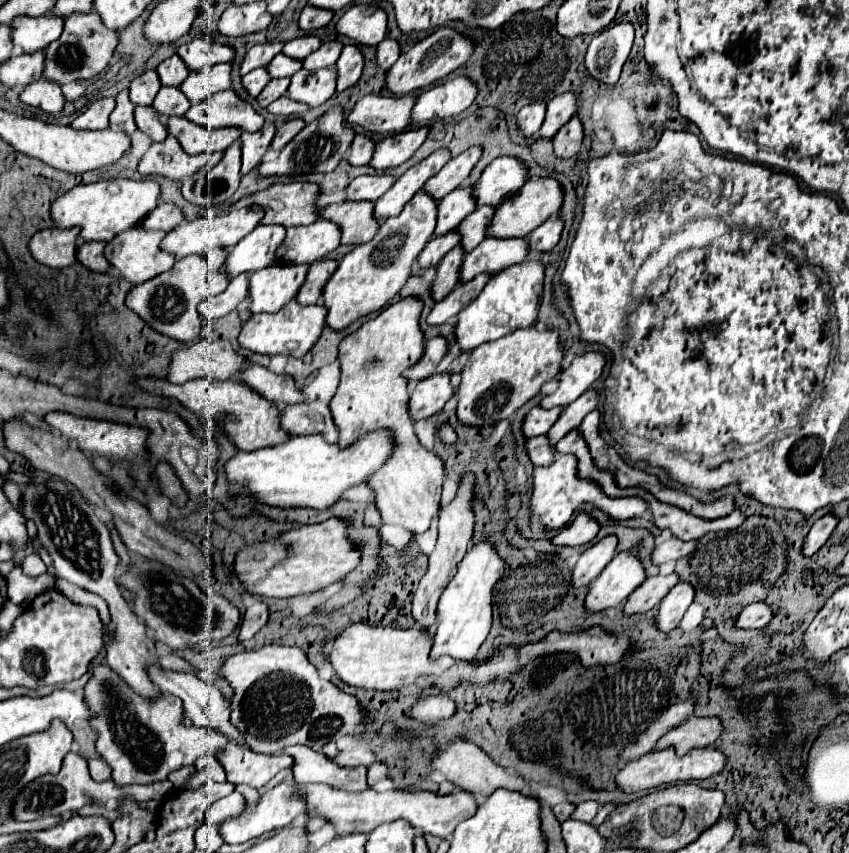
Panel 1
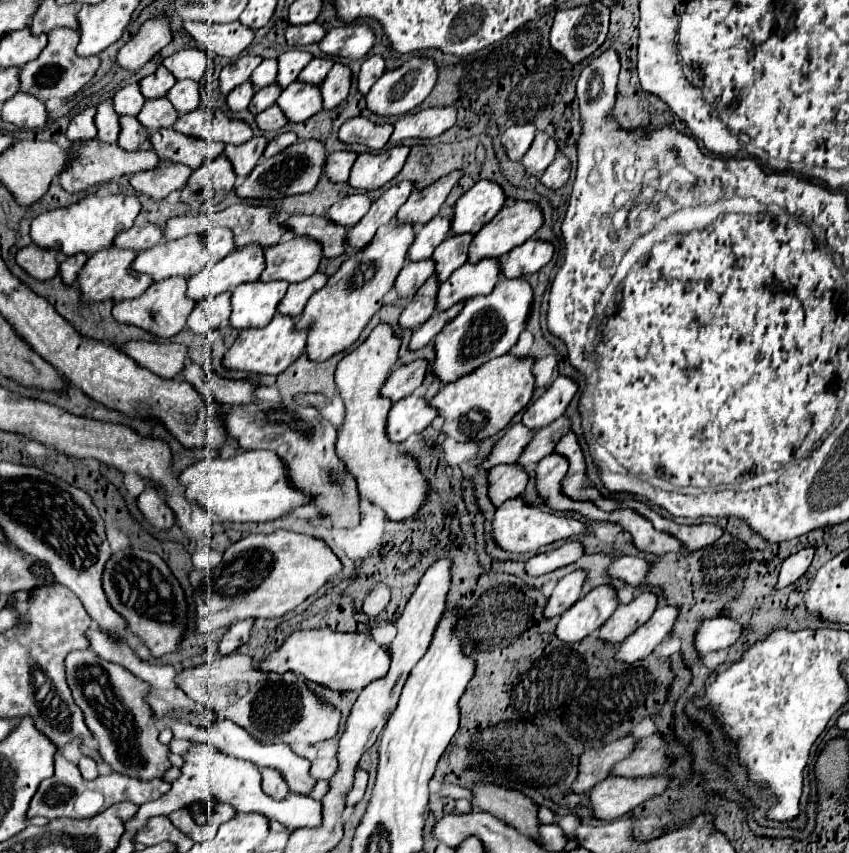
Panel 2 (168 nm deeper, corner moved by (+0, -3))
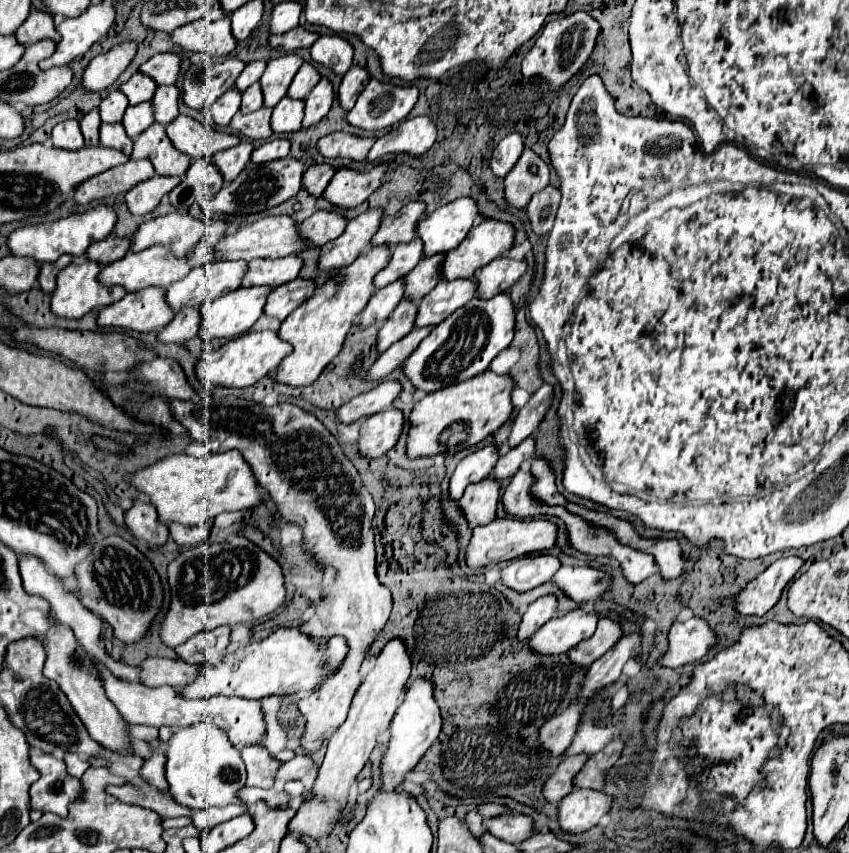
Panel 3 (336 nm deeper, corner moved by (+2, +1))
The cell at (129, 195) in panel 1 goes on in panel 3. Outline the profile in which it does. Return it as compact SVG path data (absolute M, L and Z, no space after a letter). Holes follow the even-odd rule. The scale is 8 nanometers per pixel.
M98 204L82 214L70 214L66 218L54 220L54 222L42 222L42 224L32 224L32 226L22 226L14 230L8 238L8 248L10 254L16 256L30 256L38 260L40 264L44 262L56 262L62 254L72 254L72 256L84 256L88 246L96 240L106 238L114 226L116 226L116 210L114 206L108 204Z

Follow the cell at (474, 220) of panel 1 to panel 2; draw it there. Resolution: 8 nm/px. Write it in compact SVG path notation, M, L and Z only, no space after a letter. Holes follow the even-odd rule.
M462 234L462 236L452 236L444 240L432 254L434 258L434 274L438 278L438 284L446 280L456 268L460 268L466 258L468 258L468 246L474 234Z

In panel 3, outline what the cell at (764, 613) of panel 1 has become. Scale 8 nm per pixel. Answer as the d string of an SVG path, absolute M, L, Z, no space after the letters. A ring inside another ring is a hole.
M692 616L676 620L676 624L672 624L668 632L668 640L670 646L660 664L682 668L690 662L698 662L704 654L708 654L708 650L718 644L718 634L706 620Z

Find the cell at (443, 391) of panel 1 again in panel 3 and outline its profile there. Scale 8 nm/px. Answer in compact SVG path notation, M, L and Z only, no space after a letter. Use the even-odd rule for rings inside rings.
M390 408L366 418L360 426L358 448L360 454L366 458L384 456L390 448L396 446L404 430L404 416L402 410Z

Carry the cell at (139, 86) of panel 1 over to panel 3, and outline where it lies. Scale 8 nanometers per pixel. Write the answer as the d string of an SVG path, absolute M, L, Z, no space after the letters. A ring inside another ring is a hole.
M120 90L110 92L100 104L102 122L120 122L126 108L128 108L128 98Z

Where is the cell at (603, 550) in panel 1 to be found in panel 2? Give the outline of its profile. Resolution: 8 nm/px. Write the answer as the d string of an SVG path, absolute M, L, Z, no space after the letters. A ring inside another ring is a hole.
M580 570L564 576L556 584L554 592L550 594L542 616L546 616L546 620L554 620L554 618L562 616L582 596L582 584L584 584L584 572L580 572Z

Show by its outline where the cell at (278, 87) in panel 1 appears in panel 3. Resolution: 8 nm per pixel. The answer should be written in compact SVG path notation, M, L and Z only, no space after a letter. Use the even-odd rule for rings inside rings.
M256 82L256 84L252 84L252 86L242 94L242 108L240 108L240 112L242 112L242 114L254 112L254 110L262 108L262 104L264 104L262 88L260 88L260 84Z

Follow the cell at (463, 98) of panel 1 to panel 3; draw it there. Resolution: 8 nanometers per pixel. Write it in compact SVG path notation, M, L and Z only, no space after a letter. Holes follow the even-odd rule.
M428 116L406 118L376 140L368 160L376 160L388 152L408 152L412 156L422 156L436 142L436 134L438 128Z

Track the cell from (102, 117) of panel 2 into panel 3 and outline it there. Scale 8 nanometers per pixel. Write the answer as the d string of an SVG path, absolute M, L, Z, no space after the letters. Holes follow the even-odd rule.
M98 108L84 114L80 128L82 128L82 134L84 134L86 146L98 146L100 144L100 124L102 122L100 122L100 110Z

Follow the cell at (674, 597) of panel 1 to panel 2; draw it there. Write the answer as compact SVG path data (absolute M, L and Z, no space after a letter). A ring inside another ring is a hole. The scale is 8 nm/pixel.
M672 606L658 608L646 624L642 624L634 634L630 634L618 646L614 658L618 662L634 664L634 662L646 658L648 654L652 654L656 644L660 644L660 640L670 634L670 630L676 622L676 616L678 616L678 608L672 608Z

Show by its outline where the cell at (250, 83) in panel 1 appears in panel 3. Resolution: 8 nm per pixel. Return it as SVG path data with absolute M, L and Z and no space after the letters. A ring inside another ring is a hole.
M230 88L228 92L224 92L212 106L210 106L210 114L214 118L214 122L218 126L226 126L232 116L240 110L240 102L242 102L242 92L236 88Z

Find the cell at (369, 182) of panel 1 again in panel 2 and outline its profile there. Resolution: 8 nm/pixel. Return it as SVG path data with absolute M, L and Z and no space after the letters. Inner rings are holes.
M356 194L356 196L348 196L348 198L336 202L328 210L326 218L340 226L354 226L368 212L368 208L370 208L370 200L364 194Z

